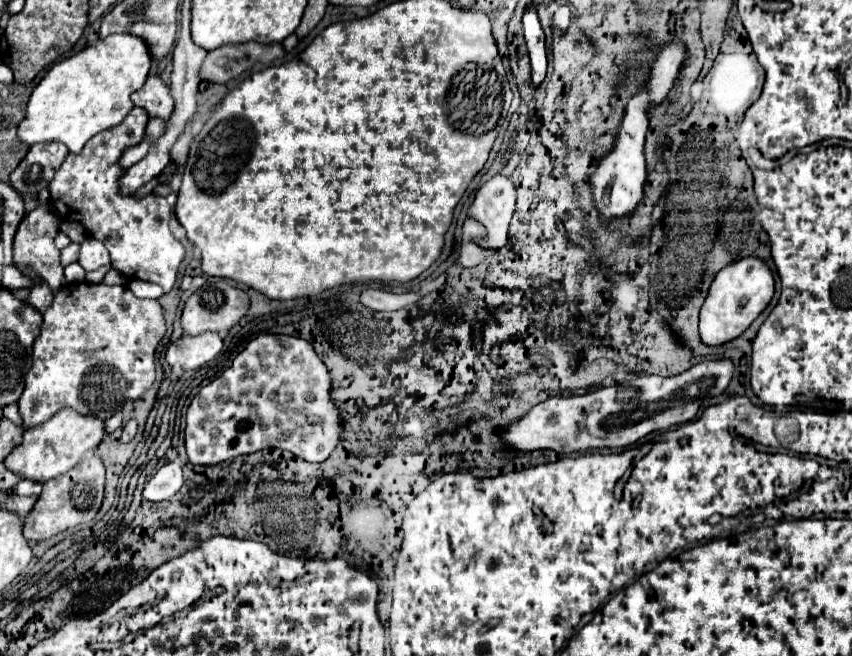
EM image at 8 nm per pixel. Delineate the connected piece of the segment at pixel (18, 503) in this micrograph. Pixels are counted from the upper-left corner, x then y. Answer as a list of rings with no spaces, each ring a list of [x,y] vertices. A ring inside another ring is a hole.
[[[12,494],[12,496],[8,496],[8,500],[6,500],[6,508],[8,508],[10,512],[18,514],[20,520],[24,520],[24,518],[30,514],[34,502],[36,502],[36,496],[18,496],[18,494]]]

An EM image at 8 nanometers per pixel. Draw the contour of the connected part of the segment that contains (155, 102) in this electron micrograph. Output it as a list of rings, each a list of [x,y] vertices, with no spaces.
[[[150,74],[140,90],[132,94],[134,106],[140,106],[148,110],[150,116],[160,116],[160,118],[170,118],[174,110],[174,98],[170,94],[170,86],[162,82],[158,74]]]

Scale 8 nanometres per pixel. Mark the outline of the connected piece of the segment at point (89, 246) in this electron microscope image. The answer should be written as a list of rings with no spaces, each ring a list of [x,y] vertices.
[[[86,238],[86,240],[80,244],[78,264],[80,264],[86,272],[98,270],[98,268],[102,268],[102,266],[110,266],[108,250],[104,248],[104,244],[96,242],[94,238]]]

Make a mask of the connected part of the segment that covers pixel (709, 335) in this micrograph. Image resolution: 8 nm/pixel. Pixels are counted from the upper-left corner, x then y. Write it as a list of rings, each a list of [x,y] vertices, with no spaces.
[[[742,256],[724,266],[712,280],[708,296],[700,310],[700,338],[704,344],[718,346],[740,336],[758,314],[770,304],[774,294],[774,276],[758,256]]]

